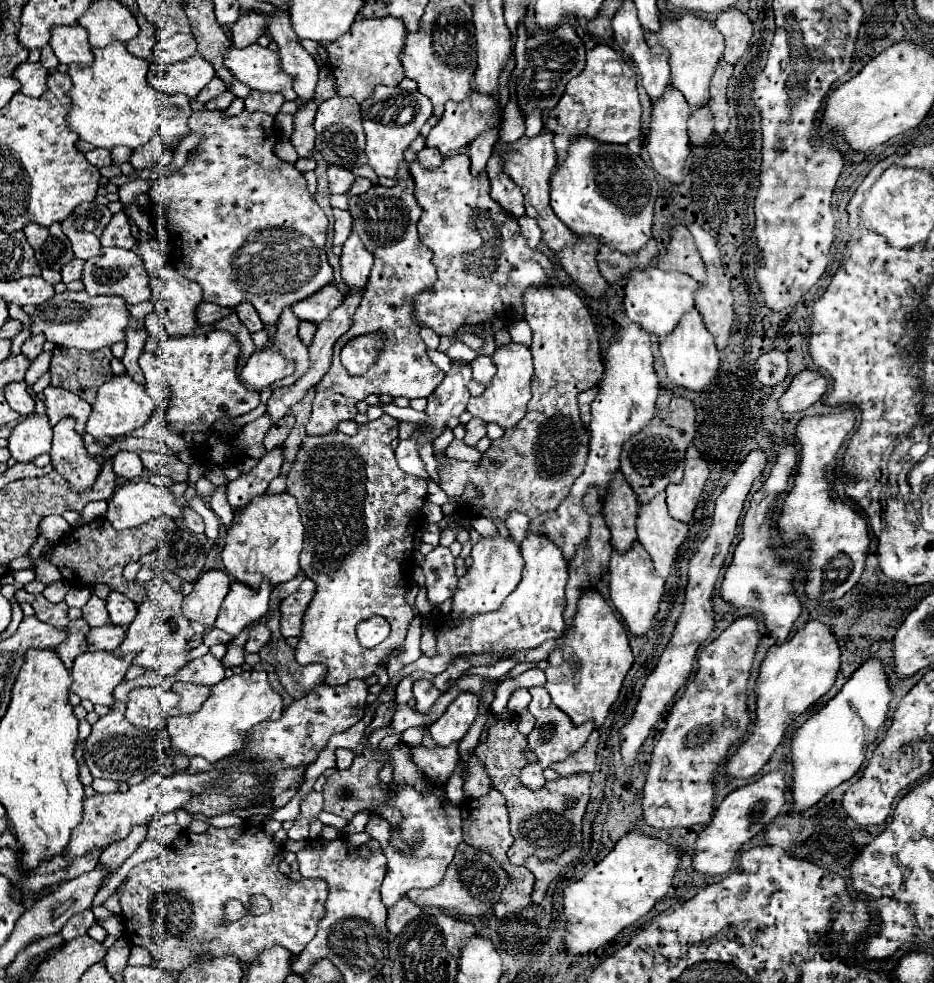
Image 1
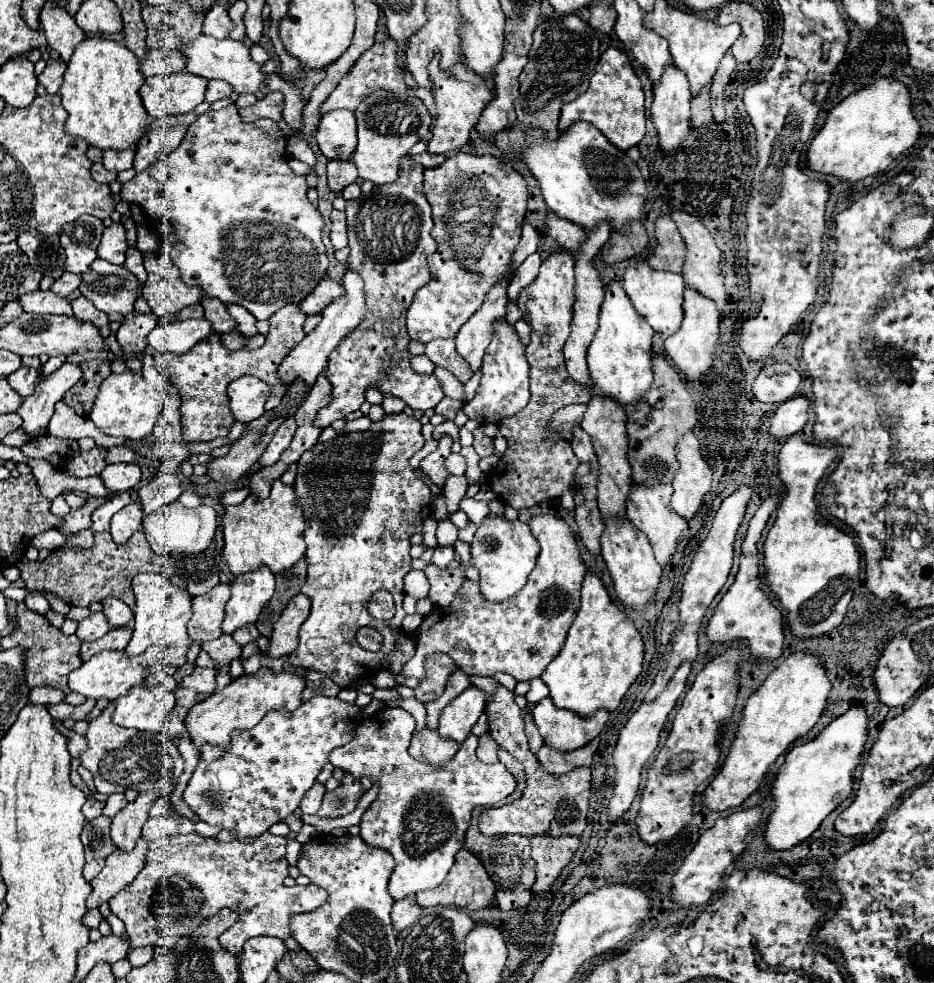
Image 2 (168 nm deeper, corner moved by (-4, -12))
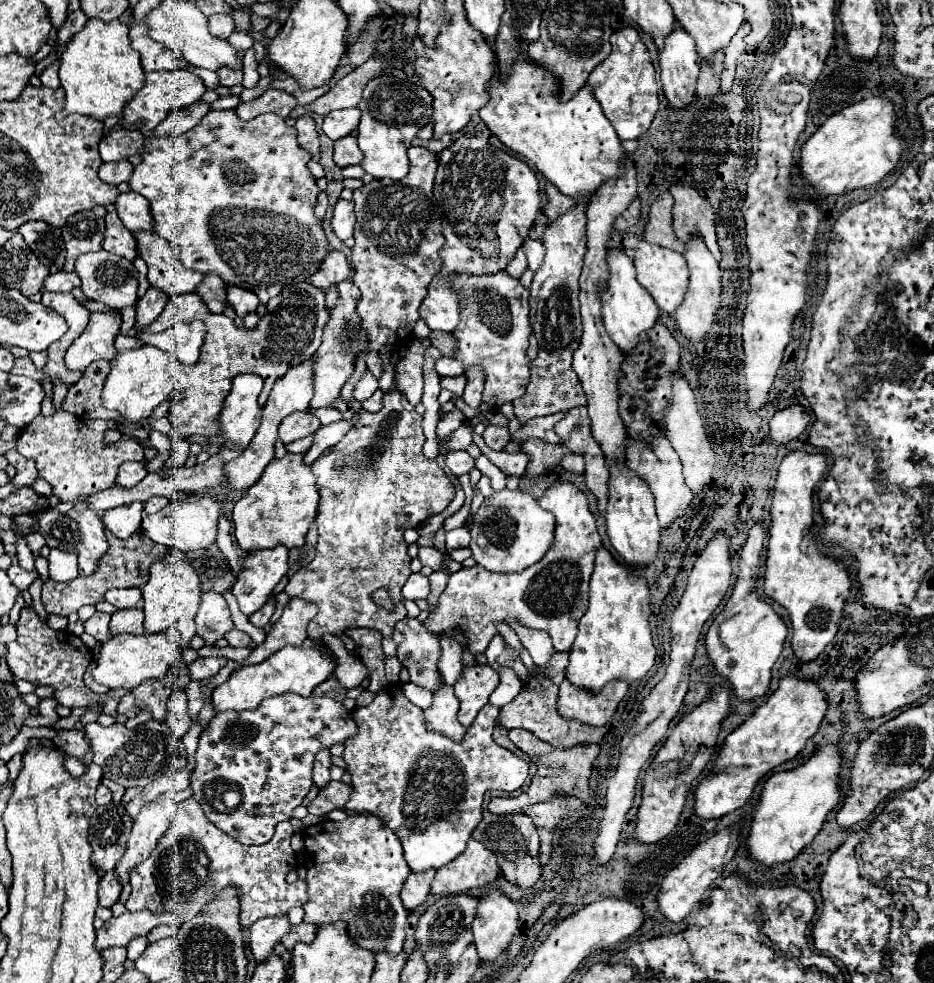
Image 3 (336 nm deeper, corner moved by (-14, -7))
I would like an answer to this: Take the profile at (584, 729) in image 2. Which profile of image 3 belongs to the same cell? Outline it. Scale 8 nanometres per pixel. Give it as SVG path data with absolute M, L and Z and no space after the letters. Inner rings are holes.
M567 679L559 687L557 711L567 721L581 721L593 727L603 727L615 713L619 701L627 693L627 683L609 683L599 695L587 695L587 691L575 691Z

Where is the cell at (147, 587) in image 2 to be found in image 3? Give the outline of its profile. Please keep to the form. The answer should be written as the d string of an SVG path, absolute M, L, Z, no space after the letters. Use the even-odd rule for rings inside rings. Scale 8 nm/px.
M169 551L169 561L155 563L149 573L149 581L143 587L143 611L145 611L145 633L159 633L175 627L181 633L181 655L189 647L195 635L195 615L201 601L199 577L191 563L181 551Z

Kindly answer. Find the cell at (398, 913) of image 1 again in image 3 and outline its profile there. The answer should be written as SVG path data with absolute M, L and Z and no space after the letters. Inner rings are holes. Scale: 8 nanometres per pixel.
M423 871L421 875L409 875L401 891L401 901L407 911L415 911L429 897L429 885L435 877L435 871Z

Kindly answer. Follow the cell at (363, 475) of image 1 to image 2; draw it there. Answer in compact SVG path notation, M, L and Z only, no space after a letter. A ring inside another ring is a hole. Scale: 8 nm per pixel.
M401 412L401 414L387 414L383 420L371 422L371 428L365 430L365 432L351 432L351 434L337 436L337 438L333 438L333 440L329 440L329 442L315 444L315 446L309 448L309 450L301 456L301 460L299 460L297 478L295 478L295 492L297 492L297 498L299 498L299 506L301 506L301 510L303 510L303 516L305 516L307 524L313 522L313 520L321 520L321 526L315 526L315 524L313 524L313 526L307 526L307 530L305 530L305 542L307 542L305 558L307 558L307 564L309 564L309 566L307 566L307 580L305 580L305 584L301 586L301 592L311 598L311 614L309 614L309 618L303 622L303 626L301 626L301 630L299 630L299 646L297 646L297 650L289 656L289 662L291 662L293 666L297 666L297 668L323 672L323 674L327 674L327 676L329 676L337 686L341 686L341 688L347 688L355 678L365 676L365 672L369 672L369 670L375 670L375 668L377 668L377 670L387 670L387 668L389 668L389 662L387 662L385 656L395 648L397 636L393 636L393 630L401 630L401 622L403 622L403 618L405 618L405 610L401 608L401 602L403 602L403 596L405 596L405 594L403 594L403 576L411 570L411 566L409 566L409 564L411 564L409 538L411 538L415 532L419 532L419 530L423 528L423 520L429 516L429 510L431 510L431 506L429 506L431 492L429 492L429 488L425 486L425 482L417 478L415 470L409 466L409 458L411 458L417 450L421 450L423 444L425 444L425 438L423 438L423 434L421 434L421 422L419 422L417 418L407 416L405 412ZM377 590L387 590L387 592L391 592L393 598L395 598L395 608L397 608L397 612L395 612L395 616L393 616L393 630L391 630L391 622L375 620L375 618L367 612L367 600L369 600L369 598L373 596L373 592L377 592ZM363 626L373 626L373 628L383 636L383 646L381 646L379 652L363 650L363 648L357 644L355 634L357 634L357 630L363 628Z

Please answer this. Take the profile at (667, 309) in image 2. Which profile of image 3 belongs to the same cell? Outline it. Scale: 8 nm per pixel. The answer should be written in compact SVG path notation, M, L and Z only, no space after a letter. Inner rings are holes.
M641 241L635 249L633 263L635 263L635 269L637 269L637 281L649 291L649 295L655 299L659 309L667 315L675 315L675 311L683 303L683 297L685 297L687 285L689 285L689 269L687 269L683 255L679 255L671 249L655 247L647 241Z

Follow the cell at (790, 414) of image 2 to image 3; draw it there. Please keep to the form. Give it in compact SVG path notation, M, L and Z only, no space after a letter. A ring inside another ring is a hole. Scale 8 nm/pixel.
M801 403L787 405L785 409L777 411L769 421L771 439L777 443L789 443L805 431L809 421L811 421L811 413Z

